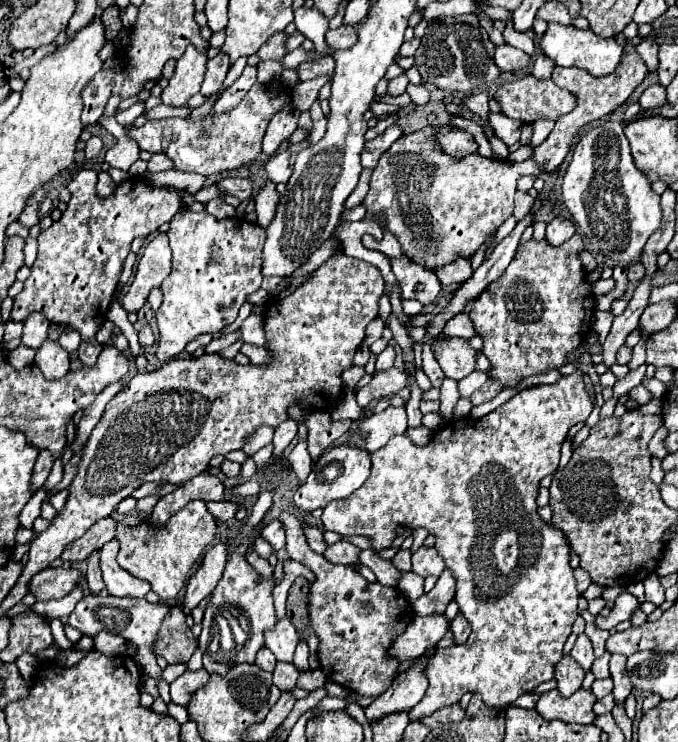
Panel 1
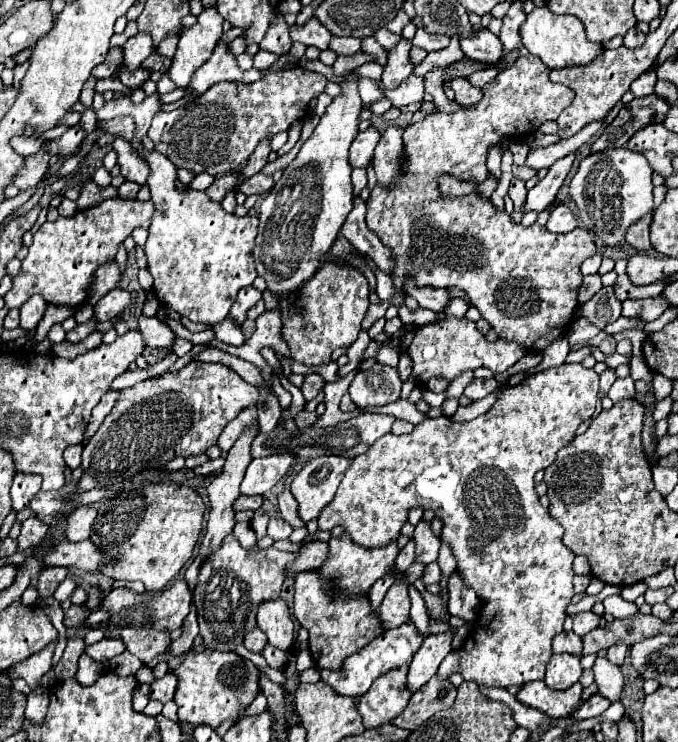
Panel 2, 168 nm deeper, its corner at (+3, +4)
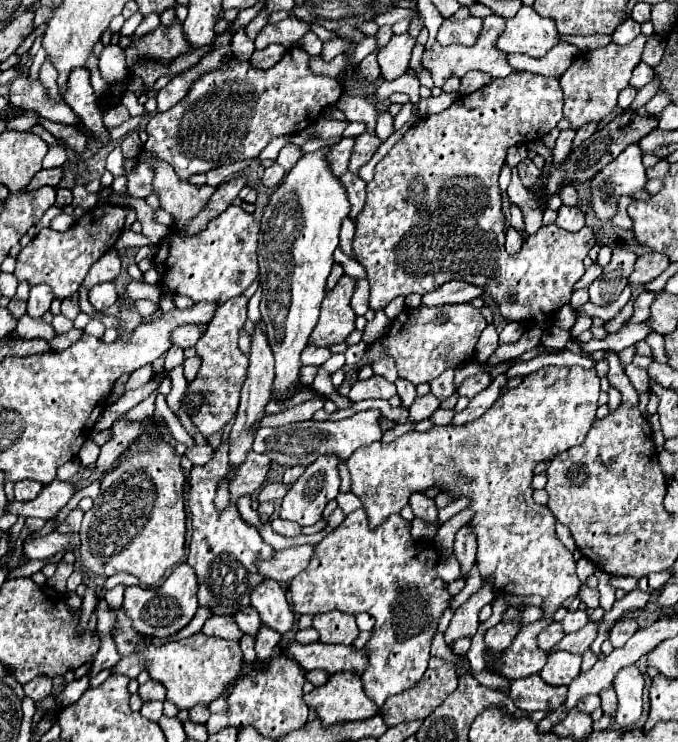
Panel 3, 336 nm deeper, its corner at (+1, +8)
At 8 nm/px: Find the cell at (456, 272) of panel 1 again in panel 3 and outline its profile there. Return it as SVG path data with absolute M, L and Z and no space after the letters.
M513 72L507 78L493 78L493 82L473 94L461 96L455 100L455 104L439 114L431 114L431 116L423 116L417 124L413 124L403 138L387 152L387 156L375 166L375 178L367 184L367 200L363 210L357 216L357 228L355 228L355 238L353 238L353 254L355 260L365 268L367 272L367 280L371 284L371 296L369 296L369 308L371 310L381 310L385 308L393 298L397 296L409 296L413 292L417 294L427 294L431 290L435 290L437 286L443 286L449 280L465 280L465 282L475 282L475 286L487 286L487 296L491 296L495 300L495 304L499 306L501 314L511 320L511 322L523 322L527 318L533 318L533 324L543 328L545 324L551 322L551 314L555 314L563 304L569 304L571 298L571 290L573 284L583 276L585 266L583 266L583 258L587 256L587 252L593 248L595 238L593 232L585 226L579 232L567 232L563 228L559 228L557 224L549 224L549 226L541 226L541 230L535 236L529 236L523 242L523 248L519 254L509 256L505 252L505 234L503 234L503 224L505 224L505 216L501 212L501 190L497 184L499 178L499 170L505 162L507 156L507 148L521 144L521 142L531 142L531 140L539 140L543 138L551 128L557 126L557 122L563 118L561 112L563 106L563 90L559 86L557 78L547 78L547 76L539 76L539 74L531 74L531 72Z

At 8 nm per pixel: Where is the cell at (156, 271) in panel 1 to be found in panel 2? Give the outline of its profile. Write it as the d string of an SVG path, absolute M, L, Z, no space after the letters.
M113 288L97 302L95 314L101 322L107 322L107 320L113 320L117 314L121 314L129 304L131 304L131 294L127 290Z

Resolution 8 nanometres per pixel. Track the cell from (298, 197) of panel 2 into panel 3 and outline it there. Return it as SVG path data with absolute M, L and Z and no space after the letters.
M327 148L303 158L285 176L261 218L259 234L259 278L263 288L261 318L267 326L269 346L275 356L273 400L285 402L291 392L303 386L299 380L301 352L317 324L319 308L325 296L325 282L333 266L333 252L339 244L341 220L349 214L349 202L339 178L335 178L325 160Z

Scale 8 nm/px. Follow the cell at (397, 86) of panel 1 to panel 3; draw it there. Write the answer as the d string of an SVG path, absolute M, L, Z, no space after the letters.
M401 34L401 36L391 36L389 44L379 50L377 62L381 66L381 74L385 80L395 80L401 74L405 74L411 60L413 44L415 40L409 34Z

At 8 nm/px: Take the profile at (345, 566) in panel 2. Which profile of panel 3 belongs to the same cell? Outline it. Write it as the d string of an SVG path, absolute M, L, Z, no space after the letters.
M359 508L347 514L345 522L335 532L331 532L321 544L315 546L309 566L289 582L291 602L297 614L319 614L339 610L353 616L359 612L367 612L375 618L373 634L365 646L367 668L361 680L365 694L377 706L383 706L389 696L415 686L415 682L419 682L419 678L423 678L423 672L427 670L431 640L437 634L441 614L449 608L453 598L447 590L447 584L437 576L437 564L439 554L435 544L431 540L415 540L411 536L411 522L403 520L401 514L391 514L383 524L371 528L367 512Z

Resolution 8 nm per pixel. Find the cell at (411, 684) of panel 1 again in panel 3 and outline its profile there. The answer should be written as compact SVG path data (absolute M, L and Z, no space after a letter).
M485 580L483 586L455 612L447 632L445 632L445 642L447 644L453 644L457 638L473 638L473 634L477 632L477 626L479 626L479 610L485 606L485 604L491 604L495 598L495 586L491 580Z

